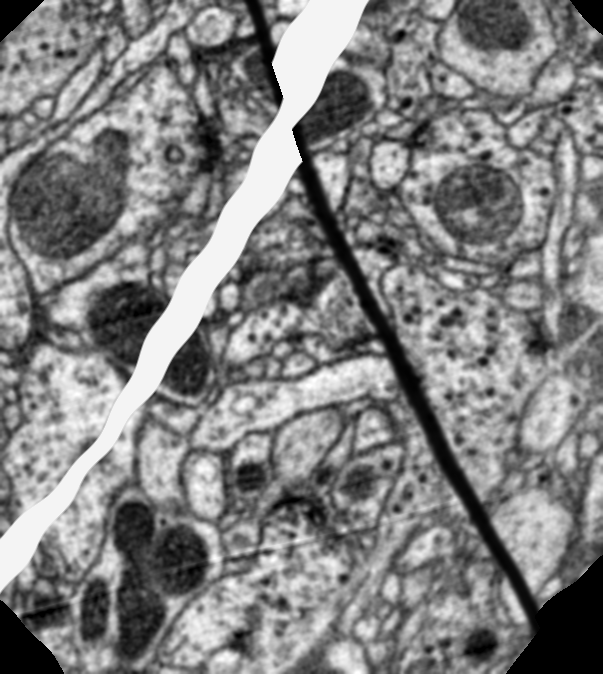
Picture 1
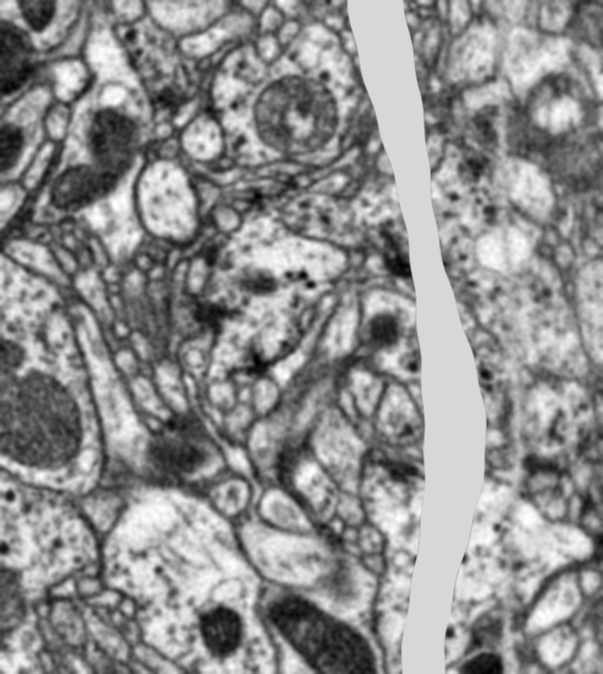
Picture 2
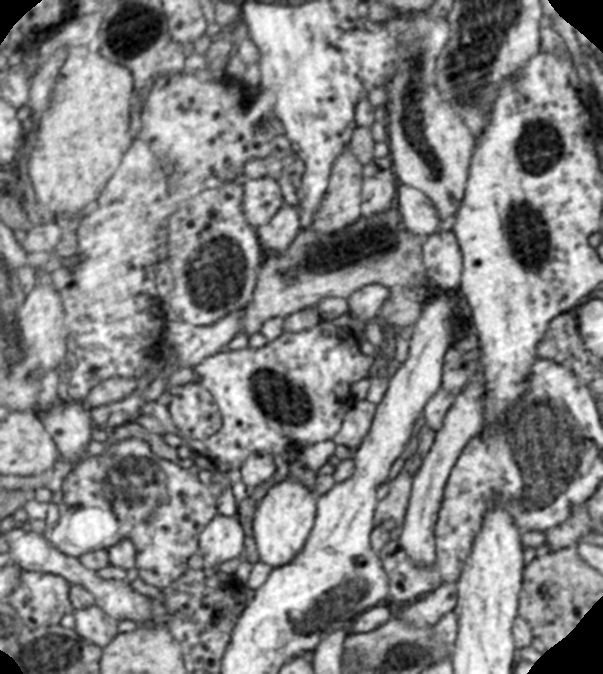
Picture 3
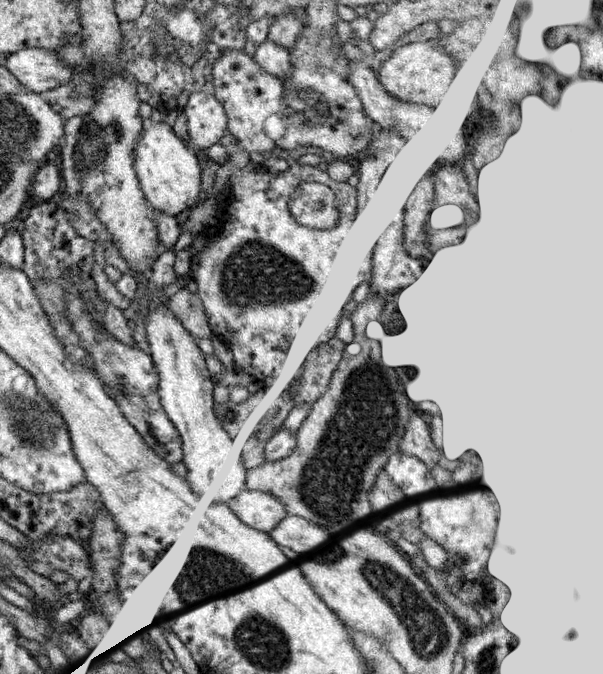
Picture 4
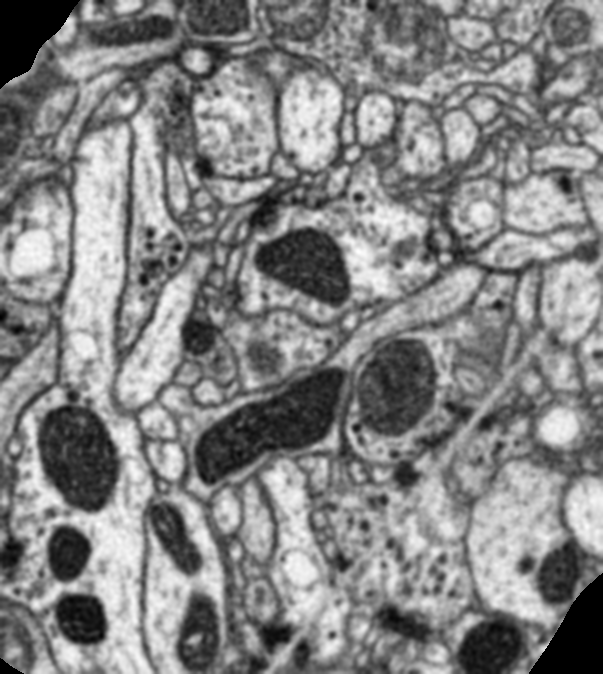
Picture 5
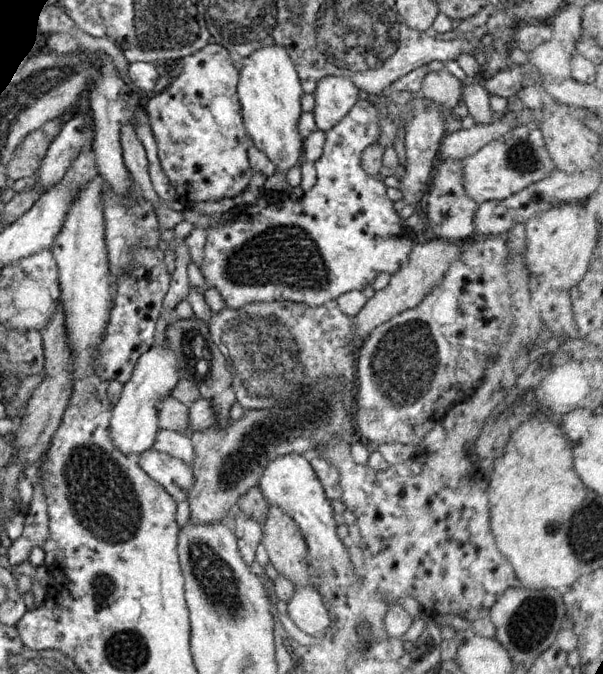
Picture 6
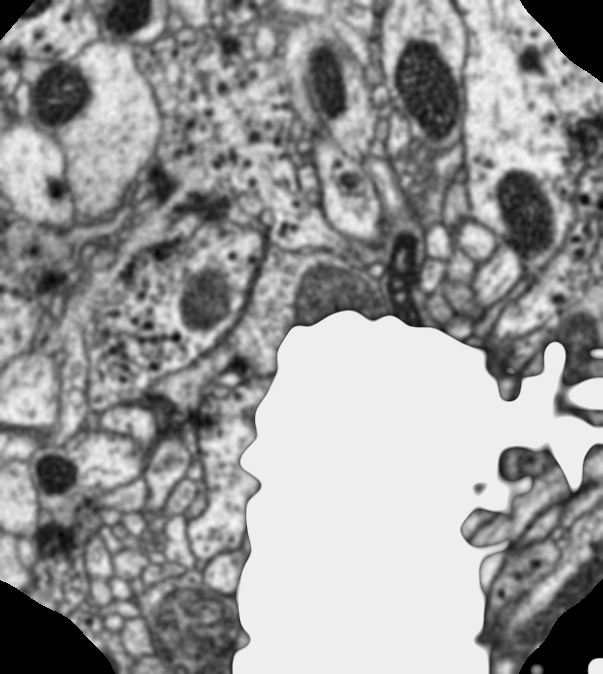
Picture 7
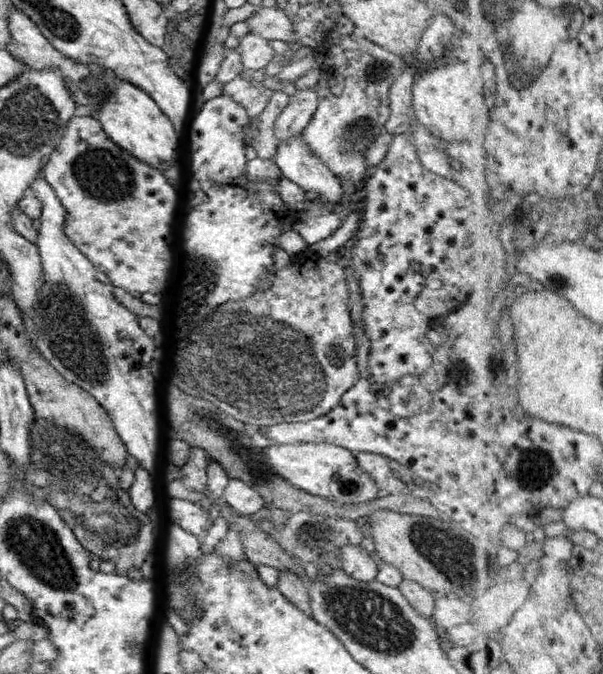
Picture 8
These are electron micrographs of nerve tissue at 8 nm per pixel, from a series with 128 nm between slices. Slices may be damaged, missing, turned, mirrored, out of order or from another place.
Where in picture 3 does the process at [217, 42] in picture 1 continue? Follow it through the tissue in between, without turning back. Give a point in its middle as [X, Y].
[442, 599]

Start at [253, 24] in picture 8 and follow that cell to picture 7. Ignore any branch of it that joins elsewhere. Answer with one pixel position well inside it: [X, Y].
[98, 564]

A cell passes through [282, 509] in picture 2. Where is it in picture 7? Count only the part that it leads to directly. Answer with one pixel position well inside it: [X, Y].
[479, 242]

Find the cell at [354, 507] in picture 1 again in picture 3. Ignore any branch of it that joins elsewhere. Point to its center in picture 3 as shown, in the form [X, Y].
[262, 197]

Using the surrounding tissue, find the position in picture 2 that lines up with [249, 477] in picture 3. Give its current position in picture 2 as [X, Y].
[219, 200]

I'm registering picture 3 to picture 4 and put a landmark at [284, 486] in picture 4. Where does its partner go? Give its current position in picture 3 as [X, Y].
[409, 260]

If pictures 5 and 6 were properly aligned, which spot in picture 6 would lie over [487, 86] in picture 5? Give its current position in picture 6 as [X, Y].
[446, 60]

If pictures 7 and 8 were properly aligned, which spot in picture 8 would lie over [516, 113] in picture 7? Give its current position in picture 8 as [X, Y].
[268, 645]

